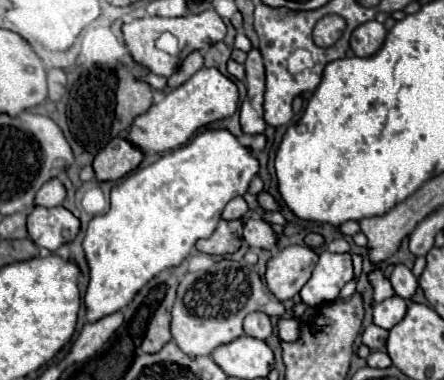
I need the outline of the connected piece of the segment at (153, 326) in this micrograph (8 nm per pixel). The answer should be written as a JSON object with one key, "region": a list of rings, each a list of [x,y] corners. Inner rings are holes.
{"region":[[[173,285],[169,289],[169,295],[161,301],[161,305],[157,307],[157,311],[151,317],[147,335],[141,345],[141,351],[145,351],[145,353],[155,353],[155,351],[159,351],[159,347],[163,347],[167,341],[171,341],[169,321],[171,321],[171,305],[173,305],[173,297],[175,297],[175,287],[177,285]]]}

